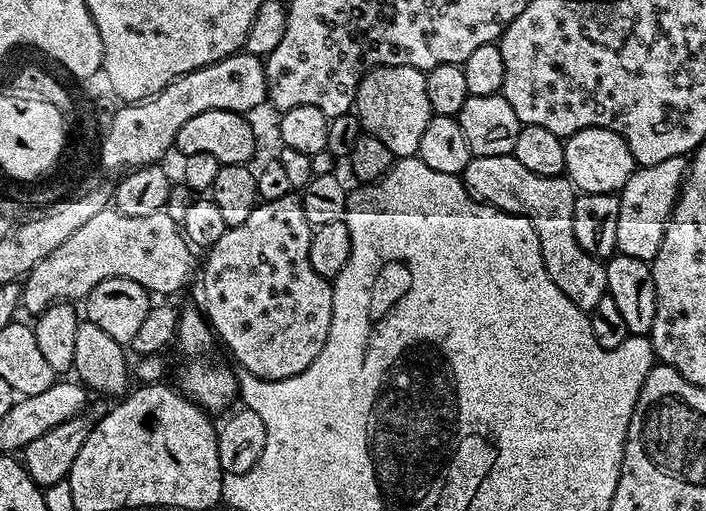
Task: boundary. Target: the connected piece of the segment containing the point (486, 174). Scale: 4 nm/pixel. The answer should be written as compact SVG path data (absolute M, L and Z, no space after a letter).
M472 156L467 166L462 169L464 188L473 198L481 204L490 204L493 208L510 213L511 216L524 216L532 223L538 234L538 242L542 250L542 262L546 266L546 274L562 290L570 302L574 302L580 308L590 310L602 302L602 298L608 294L606 282L605 261L596 260L582 246L578 246L578 238L574 238L574 202L578 195L577 189L572 187L572 181L564 176L543 176L534 174L534 170L526 170L522 162L518 162L516 156Z

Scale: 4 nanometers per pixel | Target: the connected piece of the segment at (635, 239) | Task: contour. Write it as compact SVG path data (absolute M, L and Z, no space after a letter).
M675 156L654 166L637 167L630 174L618 193L620 205L616 251L619 255L650 262L658 254L658 246L662 246L664 231L676 208L680 189L684 186L684 177L688 175L688 165L689 161L685 157Z

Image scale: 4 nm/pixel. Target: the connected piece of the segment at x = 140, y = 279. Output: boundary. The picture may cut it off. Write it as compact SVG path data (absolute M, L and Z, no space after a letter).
M109 206L30 269L22 281L20 303L23 311L39 314L51 304L83 301L98 282L115 276L130 278L149 294L157 292L157 297L168 298L171 292L187 286L192 276L192 255L181 225L167 210L146 214L146 218L130 218Z

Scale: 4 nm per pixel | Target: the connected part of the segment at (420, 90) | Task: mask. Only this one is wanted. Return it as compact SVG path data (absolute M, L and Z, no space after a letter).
M390 66L367 72L356 91L354 115L367 135L378 138L392 151L393 157L415 156L420 151L422 133L433 120L430 98L426 98L426 75L419 68Z

